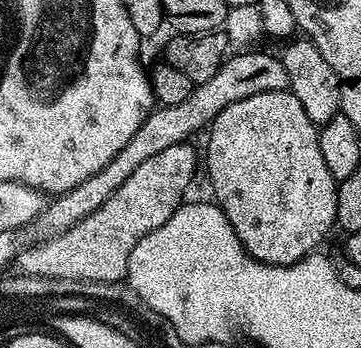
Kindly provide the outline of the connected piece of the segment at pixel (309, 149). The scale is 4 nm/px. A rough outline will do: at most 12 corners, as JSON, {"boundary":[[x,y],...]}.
{"boundary":[[288,89],[207,127],[216,205],[290,266],[337,221],[318,123]]}

